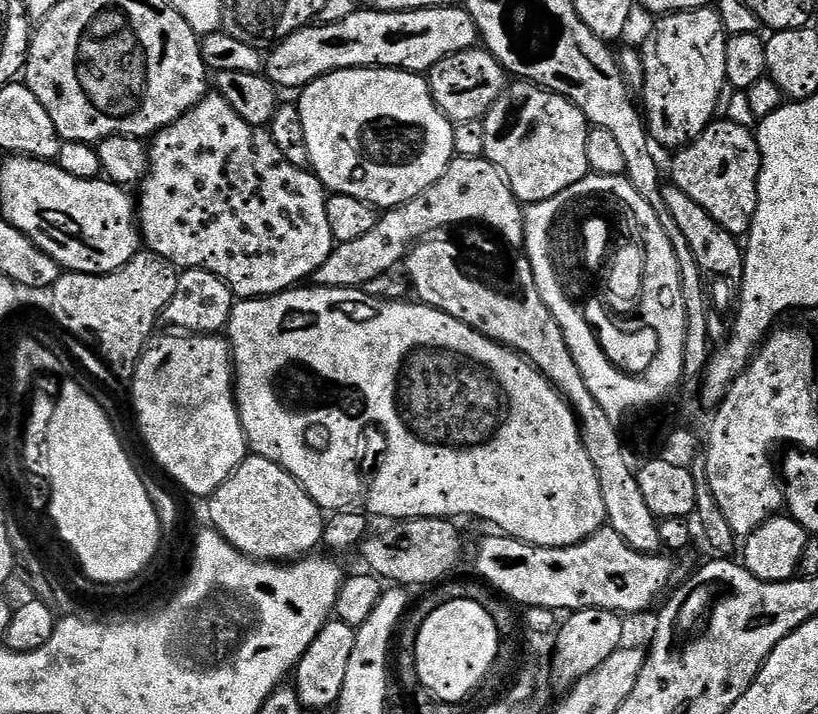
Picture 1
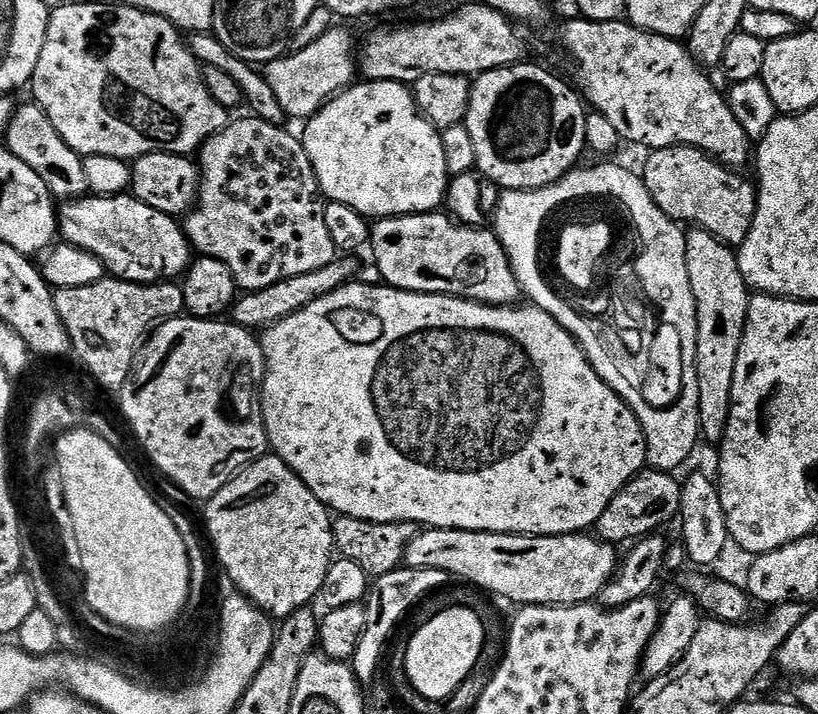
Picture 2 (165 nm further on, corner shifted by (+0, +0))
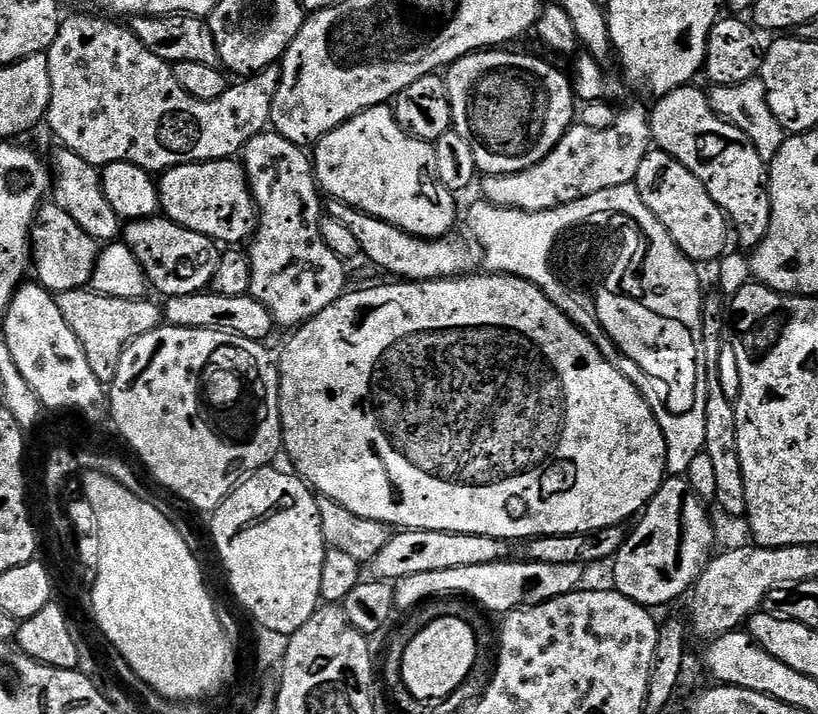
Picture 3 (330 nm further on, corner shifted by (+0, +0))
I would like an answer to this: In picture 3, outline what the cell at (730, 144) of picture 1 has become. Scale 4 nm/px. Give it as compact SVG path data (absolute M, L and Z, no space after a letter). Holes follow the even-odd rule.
M649 151L642 166L638 166L634 183L638 194L642 194L642 202L646 202L650 214L654 214L654 218L658 218L662 226L666 226L670 238L680 247L683 256L700 266L710 263L711 260L719 262L724 259L729 251L728 217L714 202L706 186L698 182L698 178L694 178L694 174L686 170L682 162L662 151Z

